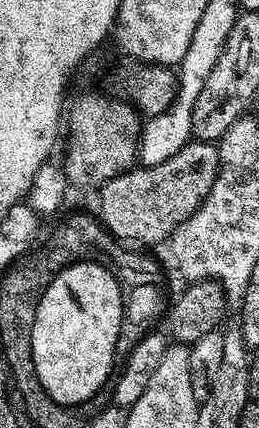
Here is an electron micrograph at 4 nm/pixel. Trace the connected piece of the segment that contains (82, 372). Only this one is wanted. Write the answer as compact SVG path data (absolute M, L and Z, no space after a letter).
M101 262L71 264L67 268L62 268L48 283L37 309L31 312L31 327L27 332L39 382L43 390L51 394L51 398L62 406L90 403L96 397L93 395L105 383L106 385L110 383L115 372L114 357L117 355L119 326L125 318L123 285L120 279Z

